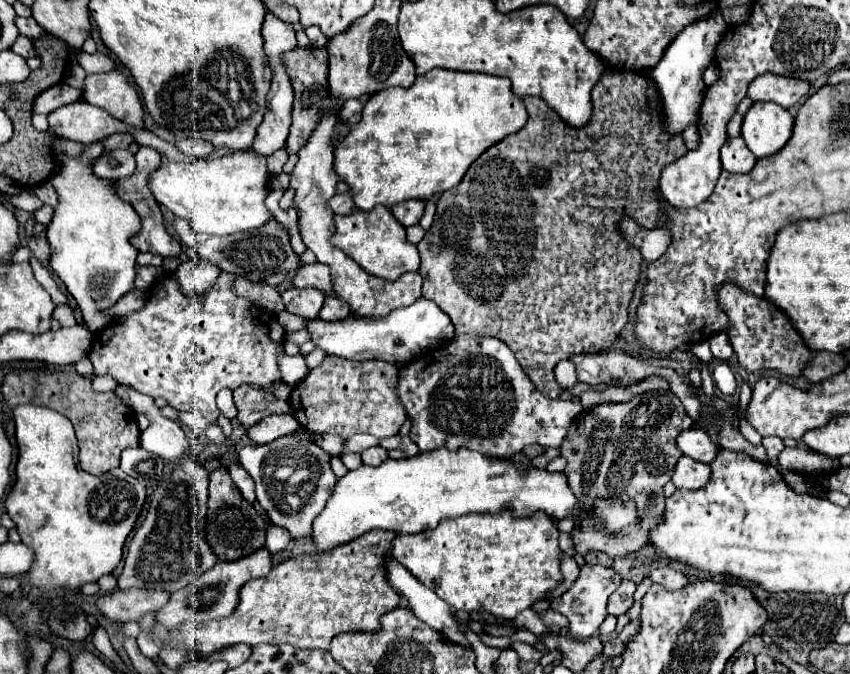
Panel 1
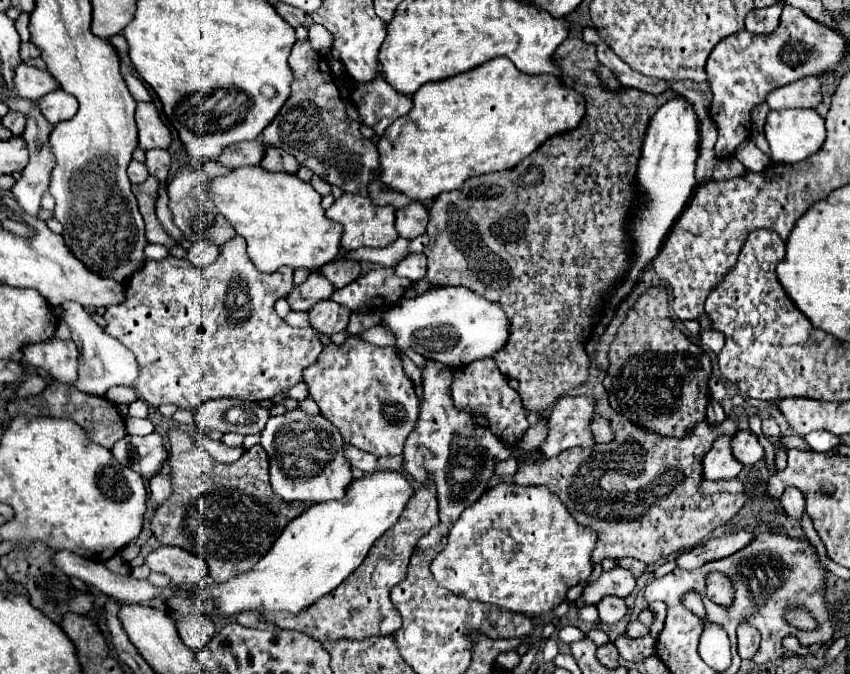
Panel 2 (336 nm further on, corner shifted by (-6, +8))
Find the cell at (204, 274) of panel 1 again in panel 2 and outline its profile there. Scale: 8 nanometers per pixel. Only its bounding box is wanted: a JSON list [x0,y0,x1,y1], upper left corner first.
[189,241,219,267]

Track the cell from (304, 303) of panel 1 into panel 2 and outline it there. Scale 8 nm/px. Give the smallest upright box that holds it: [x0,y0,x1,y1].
[287,271,335,311]

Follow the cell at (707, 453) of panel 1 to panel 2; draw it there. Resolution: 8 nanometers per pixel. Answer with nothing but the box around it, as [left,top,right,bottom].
[733,431,763,467]

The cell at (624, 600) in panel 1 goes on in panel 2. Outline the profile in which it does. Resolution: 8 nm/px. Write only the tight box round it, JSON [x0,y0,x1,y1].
[597,597,627,625]

